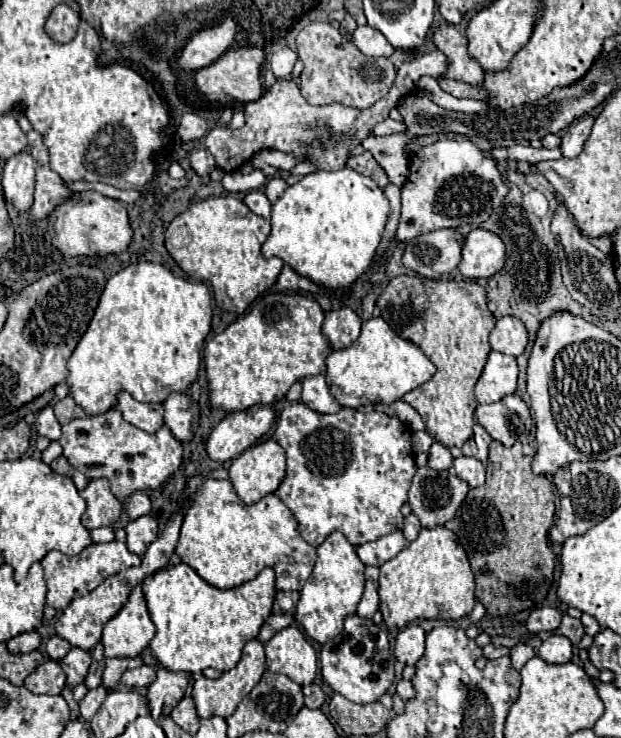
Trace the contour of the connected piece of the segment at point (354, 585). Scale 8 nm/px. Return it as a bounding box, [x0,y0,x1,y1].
[295,531,365,643]

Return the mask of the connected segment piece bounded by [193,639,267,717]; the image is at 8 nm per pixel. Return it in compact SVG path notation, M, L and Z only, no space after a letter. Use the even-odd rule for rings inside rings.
M251 639L245 643L243 647L243 657L237 663L235 669L223 673L217 679L207 679L207 677L199 677L193 683L193 699L199 711L199 717L211 717L211 715L221 715L221 717L229 717L235 707L239 705L239 701L243 697L249 695L249 691L259 683L263 671L265 671L265 653L263 653L263 643L259 639Z

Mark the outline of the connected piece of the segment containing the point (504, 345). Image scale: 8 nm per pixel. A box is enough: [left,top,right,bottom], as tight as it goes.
[489,317,529,357]

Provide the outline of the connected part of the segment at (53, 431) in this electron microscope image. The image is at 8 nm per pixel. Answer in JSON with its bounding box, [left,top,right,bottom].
[35,405,61,441]

